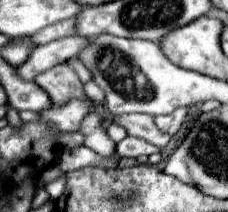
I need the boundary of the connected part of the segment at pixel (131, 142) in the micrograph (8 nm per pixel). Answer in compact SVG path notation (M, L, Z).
M126 137L116 145L116 151L120 157L140 157L140 155L152 155L158 153L160 149L154 147L152 143L138 139L138 137Z

